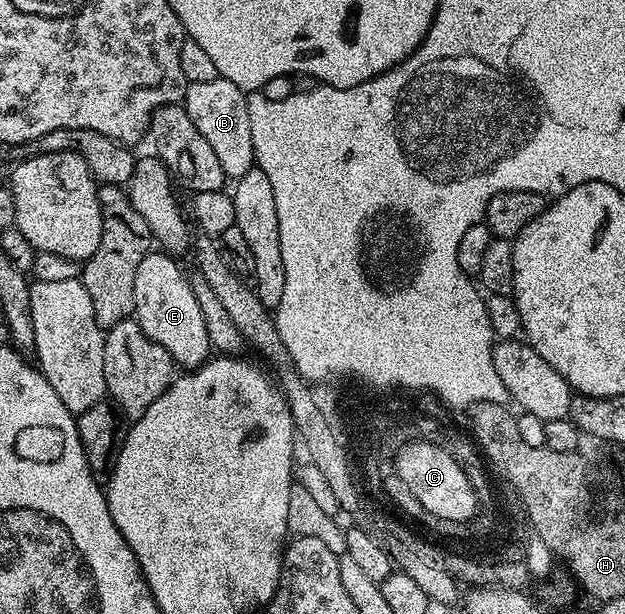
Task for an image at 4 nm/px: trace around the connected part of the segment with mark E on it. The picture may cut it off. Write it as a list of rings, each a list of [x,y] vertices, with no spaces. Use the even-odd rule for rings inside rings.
[[[151,250],[141,266],[137,266],[137,278],[133,286],[133,319],[139,323],[141,330],[145,330],[149,339],[157,342],[157,346],[165,346],[180,369],[194,370],[207,363],[213,346],[209,342],[209,334],[205,334],[205,318],[201,318],[201,306],[197,306],[197,298],[193,298],[188,273],[183,273],[175,260],[178,259],[174,255]]]

